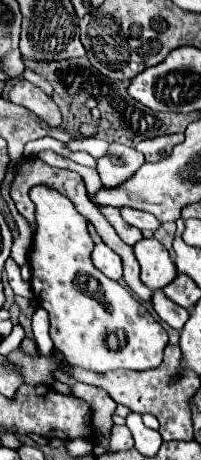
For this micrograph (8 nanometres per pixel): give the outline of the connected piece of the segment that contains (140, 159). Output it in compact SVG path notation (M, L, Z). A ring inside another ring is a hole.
M110 144L110 152L98 160L98 174L104 186L116 188L122 180L134 176L134 172L144 164L144 156L134 148L124 144Z

